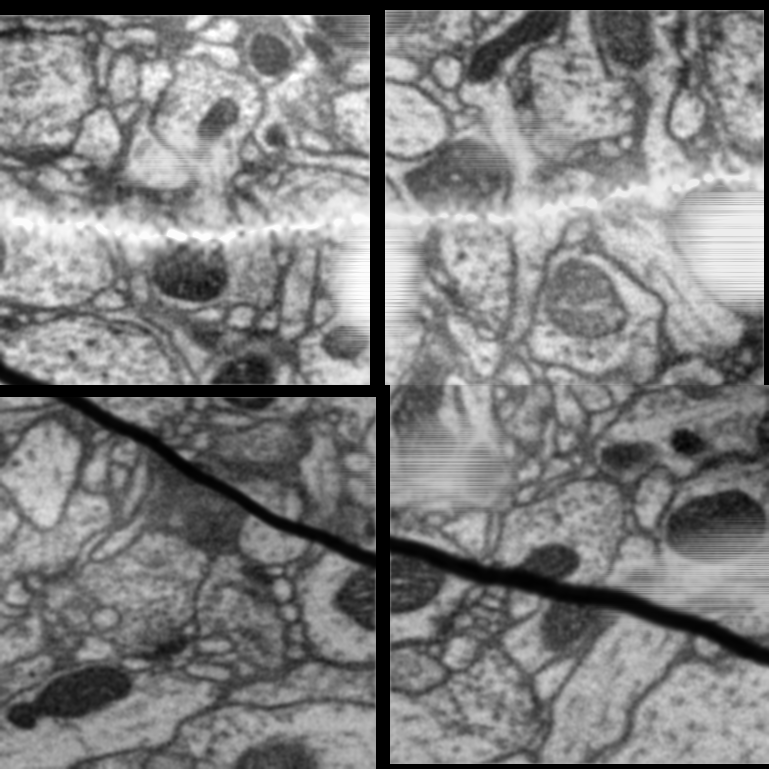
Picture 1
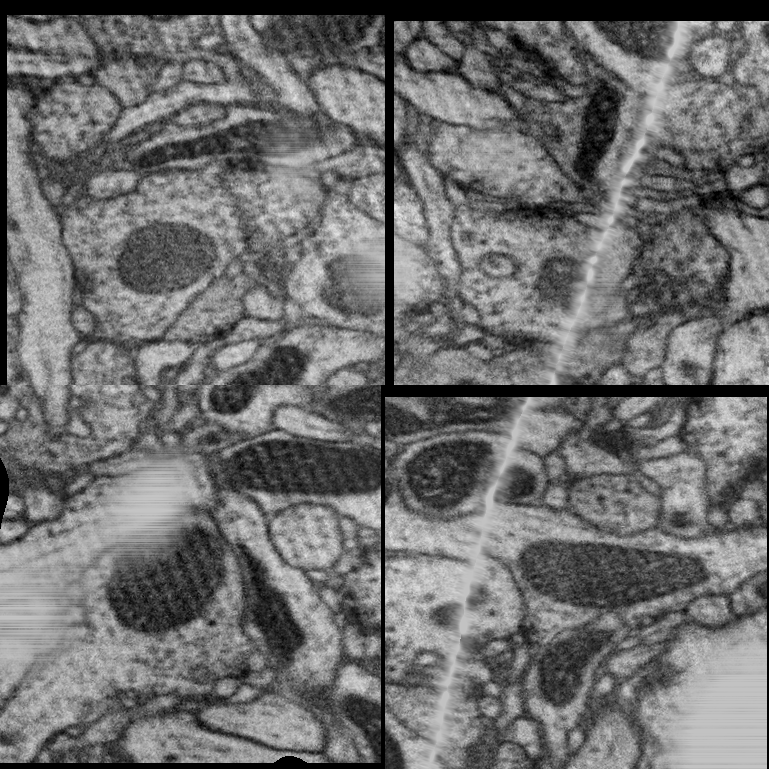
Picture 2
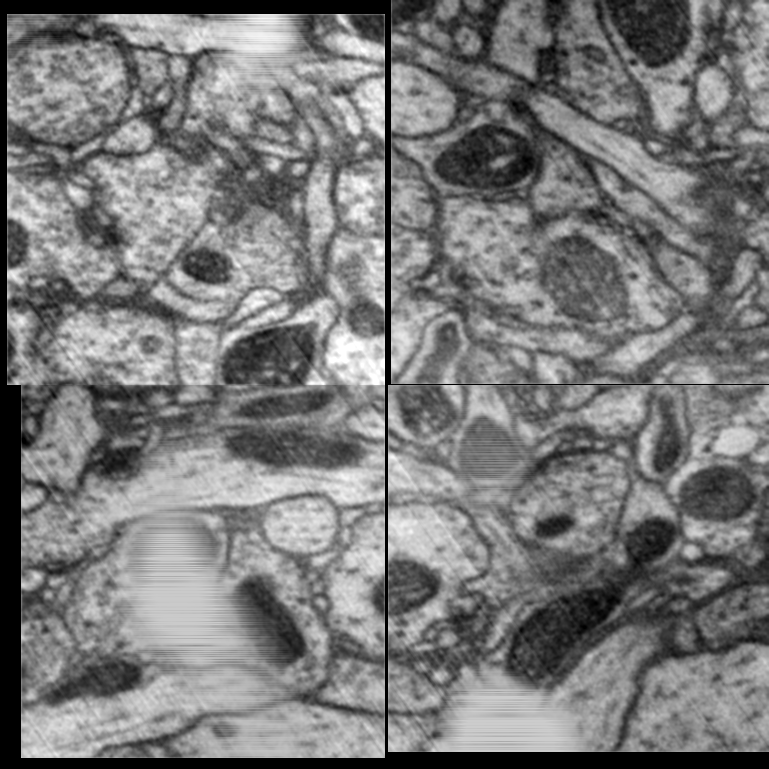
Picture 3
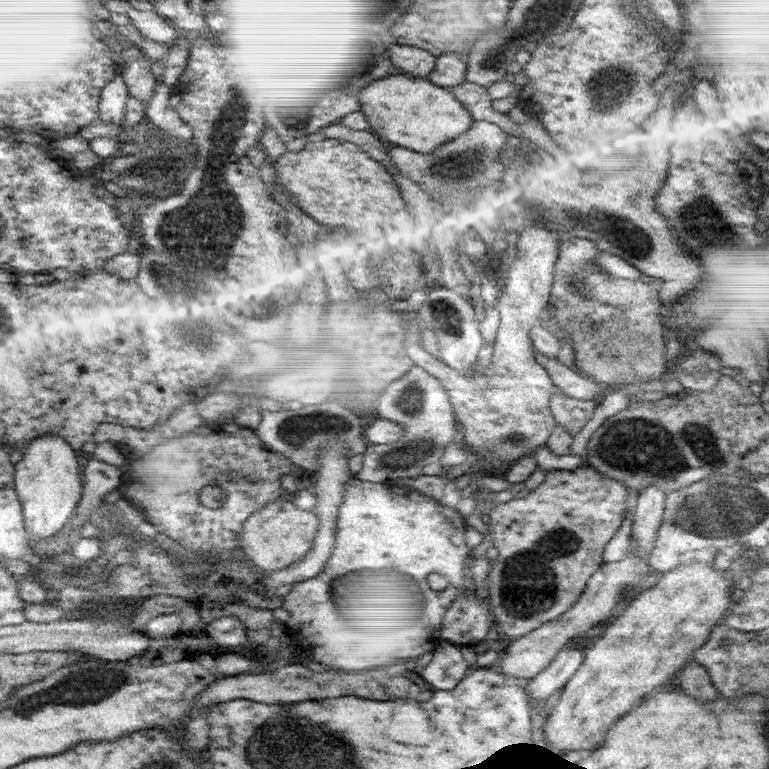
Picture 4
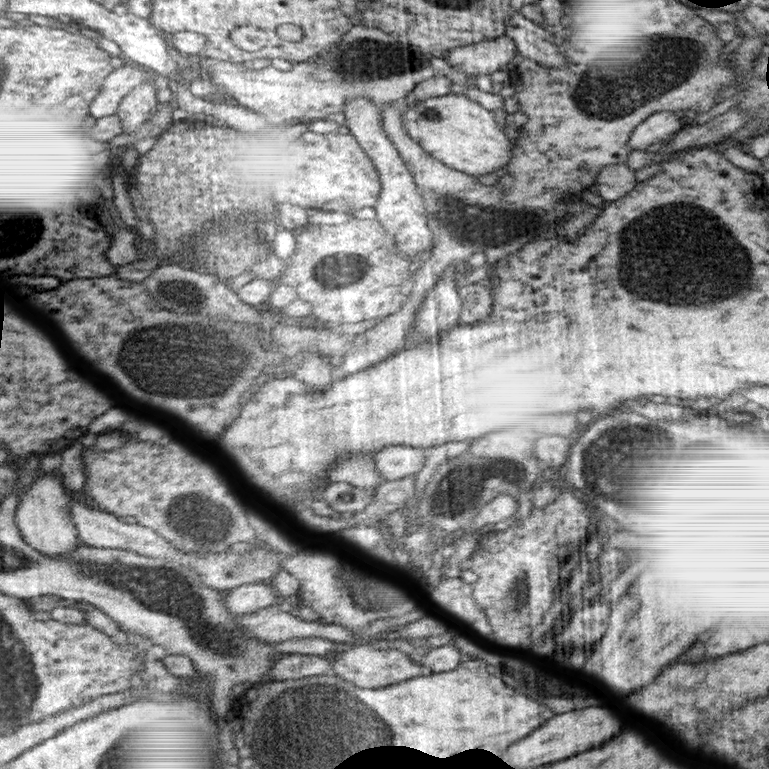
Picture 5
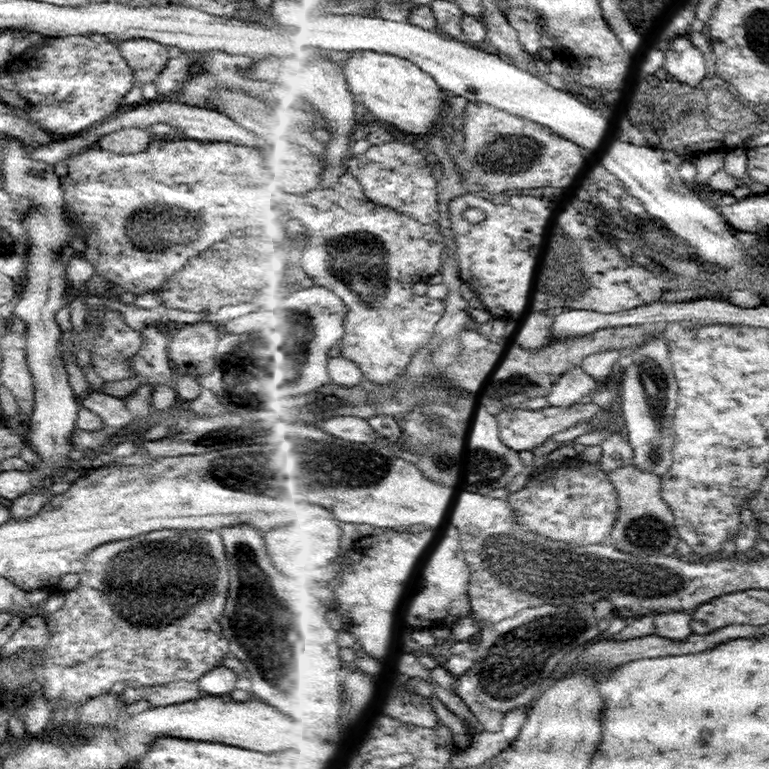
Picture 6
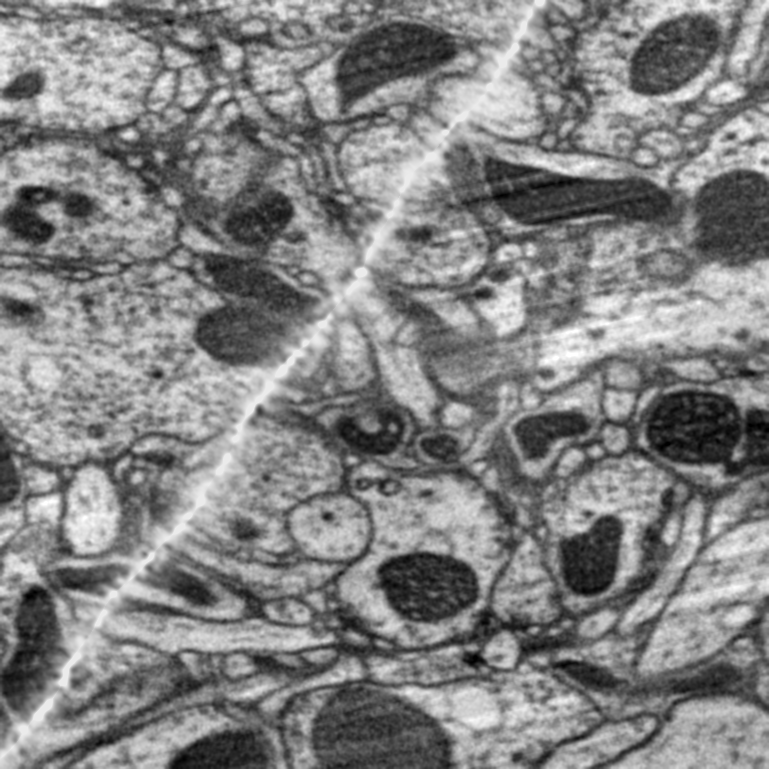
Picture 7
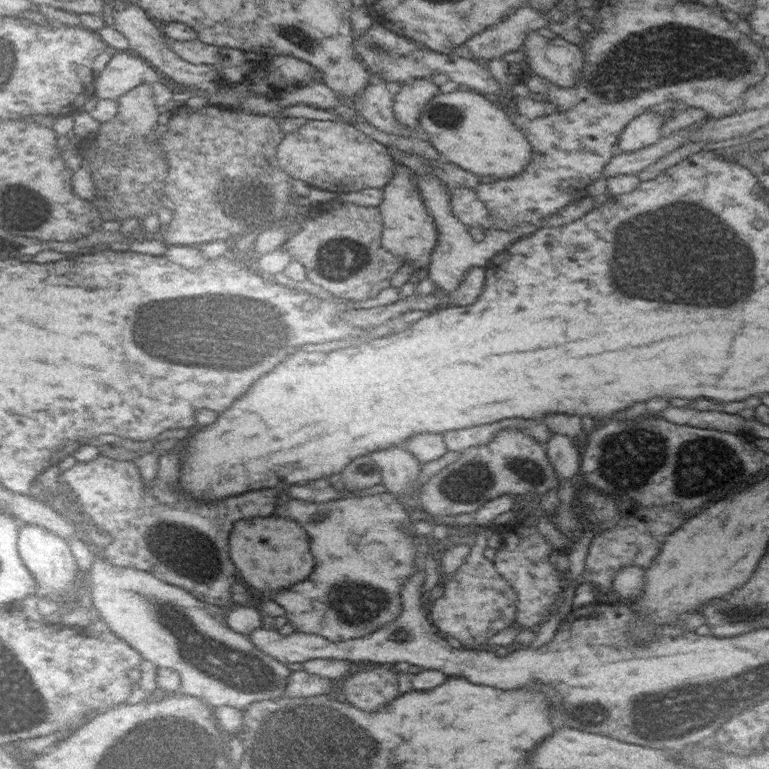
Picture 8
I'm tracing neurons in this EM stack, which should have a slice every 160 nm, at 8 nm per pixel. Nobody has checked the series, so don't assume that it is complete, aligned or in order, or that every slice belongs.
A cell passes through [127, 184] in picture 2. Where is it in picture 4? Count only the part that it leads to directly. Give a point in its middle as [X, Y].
[112, 105]

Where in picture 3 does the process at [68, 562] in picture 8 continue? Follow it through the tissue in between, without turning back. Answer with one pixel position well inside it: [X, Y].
[57, 458]

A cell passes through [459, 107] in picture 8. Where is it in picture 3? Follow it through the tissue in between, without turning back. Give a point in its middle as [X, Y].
[405, 99]

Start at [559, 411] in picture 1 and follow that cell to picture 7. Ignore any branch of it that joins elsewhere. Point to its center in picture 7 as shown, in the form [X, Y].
[619, 406]

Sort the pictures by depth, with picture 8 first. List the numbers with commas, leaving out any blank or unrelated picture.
8, 5, 7, 4, 1, 3, 6, 2

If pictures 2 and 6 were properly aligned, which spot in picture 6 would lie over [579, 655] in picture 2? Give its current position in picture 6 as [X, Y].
[533, 653]

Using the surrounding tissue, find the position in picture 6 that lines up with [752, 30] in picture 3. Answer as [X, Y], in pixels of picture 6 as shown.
[722, 12]

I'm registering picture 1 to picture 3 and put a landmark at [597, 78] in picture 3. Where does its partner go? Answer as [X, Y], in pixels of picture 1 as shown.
[578, 92]

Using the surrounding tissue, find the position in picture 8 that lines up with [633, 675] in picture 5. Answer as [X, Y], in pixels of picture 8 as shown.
[651, 648]

